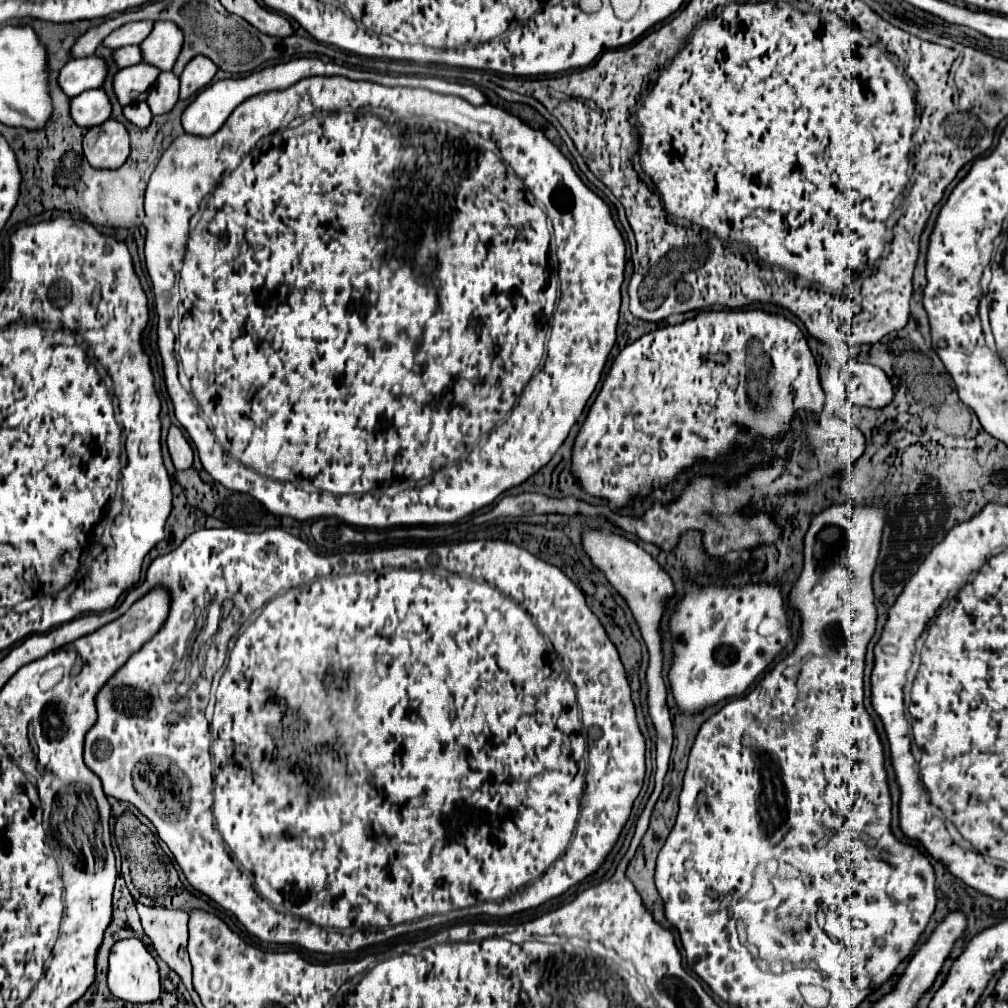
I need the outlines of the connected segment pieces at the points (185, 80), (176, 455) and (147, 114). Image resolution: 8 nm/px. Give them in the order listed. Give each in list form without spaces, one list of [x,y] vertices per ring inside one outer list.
[[[195,56],[183,70],[181,78],[181,98],[189,98],[203,90],[215,76],[217,66],[207,56]]]
[[[177,426],[169,428],[167,448],[177,470],[187,470],[193,464],[193,450]]]
[[[147,102],[129,104],[129,106],[123,108],[123,114],[125,114],[125,118],[127,118],[131,124],[135,124],[135,126],[139,126],[139,128],[147,128],[149,122],[151,122],[151,118],[153,118]]]

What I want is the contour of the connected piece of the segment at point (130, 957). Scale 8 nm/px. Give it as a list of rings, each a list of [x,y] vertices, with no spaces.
[[[127,938],[117,940],[117,944],[109,952],[109,972],[107,972],[107,984],[113,996],[123,998],[127,1002],[147,1004],[159,998],[161,994],[161,982],[159,982],[159,968],[155,958],[149,954],[149,950],[143,946],[139,938]]]

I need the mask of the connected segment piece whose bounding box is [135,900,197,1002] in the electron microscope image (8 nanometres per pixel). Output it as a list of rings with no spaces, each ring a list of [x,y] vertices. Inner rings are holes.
[[[135,900],[135,908],[139,912],[145,934],[151,938],[151,944],[153,944],[155,952],[161,956],[161,960],[173,972],[179,974],[181,982],[185,984],[185,988],[189,990],[189,994],[197,1002],[197,994],[195,994],[195,990],[191,986],[191,964],[189,964],[189,954],[187,954],[187,912],[177,910],[177,908],[165,908],[165,906],[145,906],[145,904],[141,904],[137,900]]]

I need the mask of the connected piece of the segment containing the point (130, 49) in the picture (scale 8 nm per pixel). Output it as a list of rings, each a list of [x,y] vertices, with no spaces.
[[[123,46],[119,50],[113,50],[113,62],[119,68],[139,64],[141,62],[141,50],[139,50],[139,46]]]

